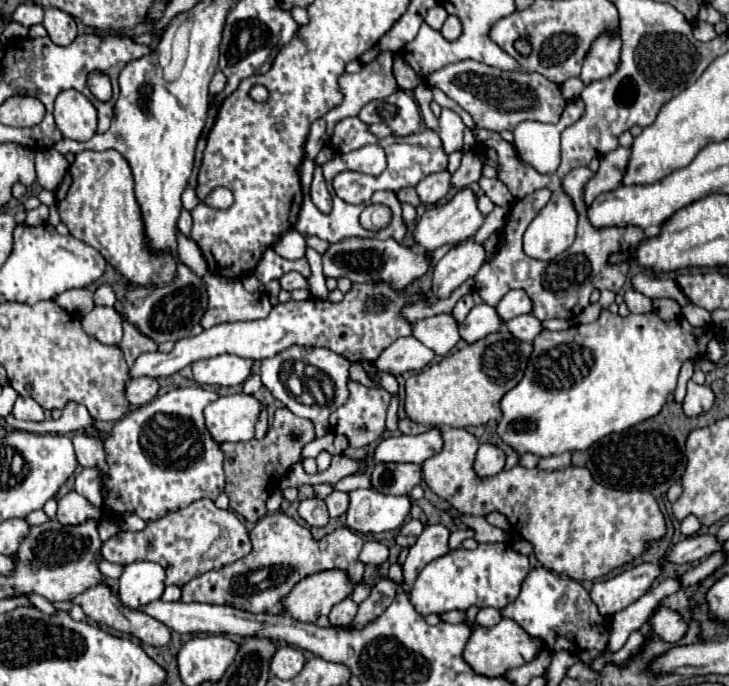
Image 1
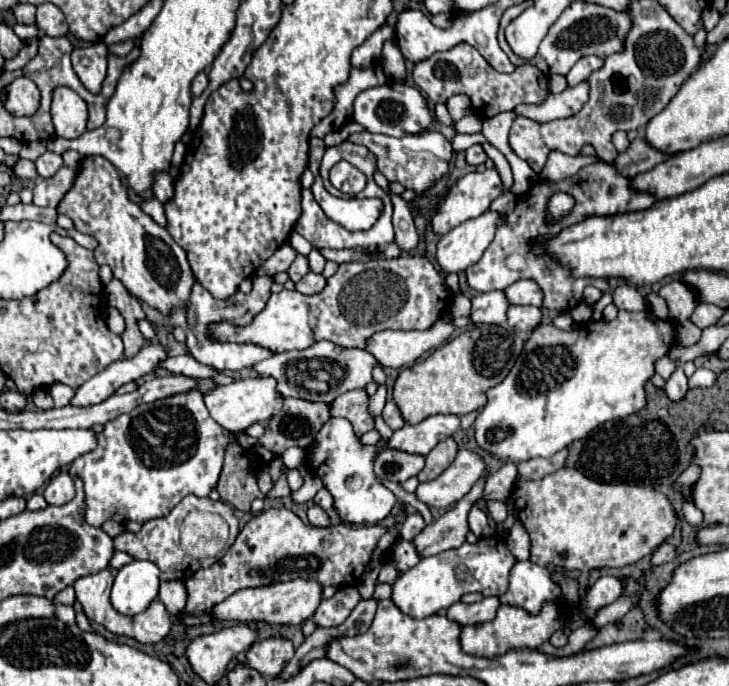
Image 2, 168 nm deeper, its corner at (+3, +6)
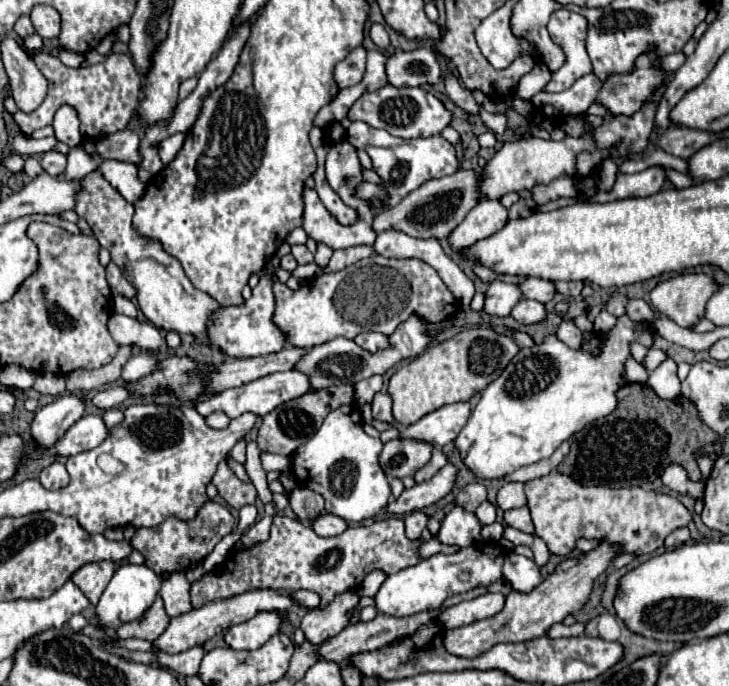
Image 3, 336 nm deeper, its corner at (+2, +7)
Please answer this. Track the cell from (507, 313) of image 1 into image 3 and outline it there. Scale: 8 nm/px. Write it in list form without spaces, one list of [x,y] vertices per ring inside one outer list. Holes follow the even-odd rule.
[[[526,278],[524,282],[520,282],[520,290],[526,298],[538,300],[542,304],[550,302],[556,294],[556,288],[550,280],[542,280],[542,278]]]

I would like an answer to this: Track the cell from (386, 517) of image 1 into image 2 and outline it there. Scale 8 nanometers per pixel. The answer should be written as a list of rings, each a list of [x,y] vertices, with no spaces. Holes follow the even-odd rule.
[[[331,417],[317,433],[317,445],[309,449],[309,467],[317,477],[323,479],[325,487],[331,491],[335,499],[335,509],[339,511],[343,523],[373,525],[377,521],[383,521],[397,503],[397,497],[377,481],[373,469],[367,469],[367,461],[373,461],[377,447],[379,445],[361,445],[347,419]]]

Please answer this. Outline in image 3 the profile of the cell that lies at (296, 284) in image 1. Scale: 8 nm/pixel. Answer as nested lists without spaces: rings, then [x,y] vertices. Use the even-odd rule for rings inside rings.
[[[304,244],[292,246],[292,254],[294,254],[294,258],[296,258],[298,264],[310,264],[310,262],[314,262],[314,254]]]

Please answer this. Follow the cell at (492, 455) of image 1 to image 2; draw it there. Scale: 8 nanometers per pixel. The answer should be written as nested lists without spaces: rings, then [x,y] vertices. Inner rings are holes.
[[[459,449],[457,459],[435,481],[421,483],[415,495],[429,507],[449,507],[471,491],[483,471],[483,457],[471,449]]]

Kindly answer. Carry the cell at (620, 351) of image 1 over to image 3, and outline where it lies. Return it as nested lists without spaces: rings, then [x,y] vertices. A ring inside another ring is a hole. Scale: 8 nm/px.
[[[622,316],[608,336],[592,336],[590,344],[584,344],[582,350],[568,348],[556,340],[556,336],[546,336],[546,340],[534,348],[522,348],[510,360],[504,372],[482,390],[480,402],[454,440],[464,466],[482,480],[504,478],[522,466],[548,458],[564,440],[582,430],[586,424],[608,416],[608,412],[616,408],[616,390],[622,386],[624,360],[630,356],[628,344],[632,340],[638,340],[644,346],[652,346],[652,334],[646,330],[646,324],[636,324],[628,320],[628,316]],[[592,352],[596,352],[598,358],[594,358]]]

